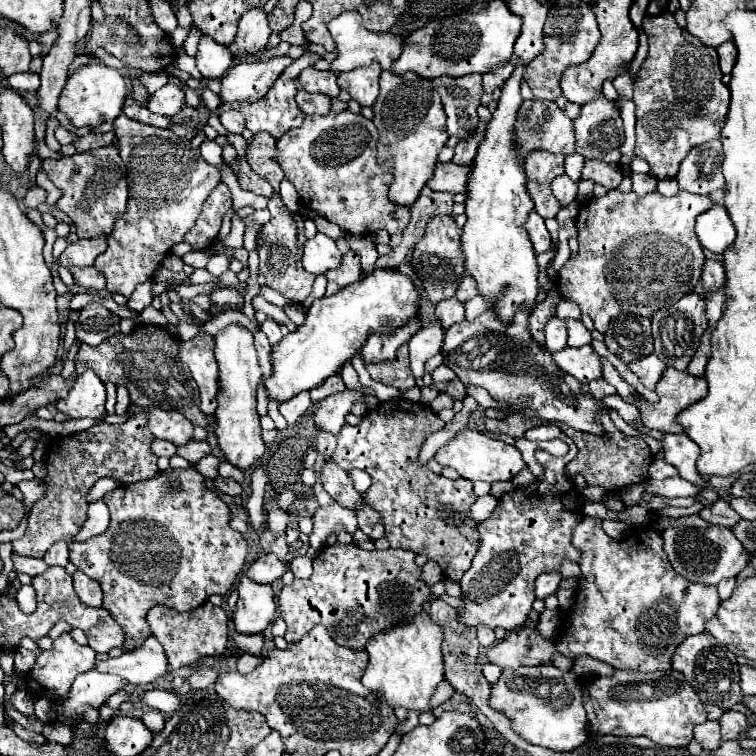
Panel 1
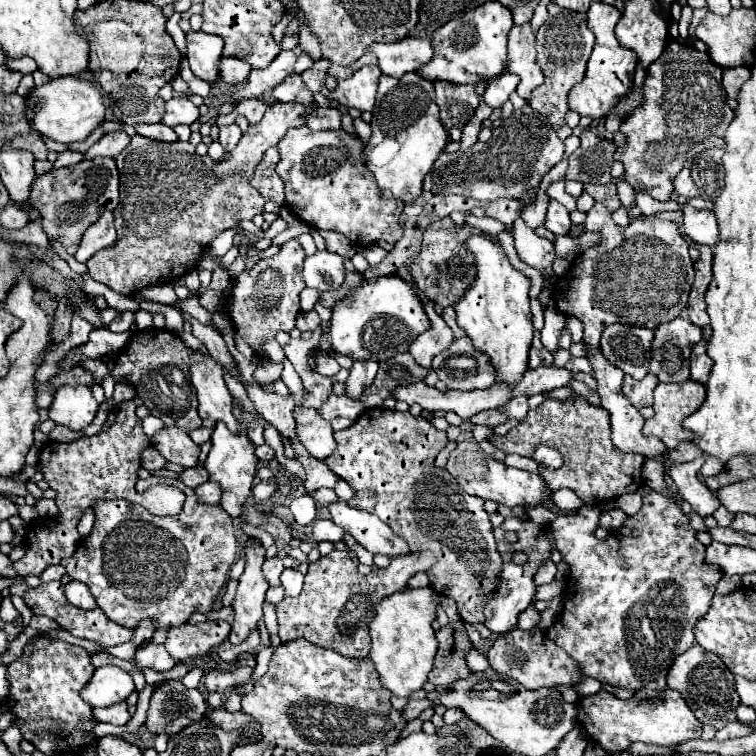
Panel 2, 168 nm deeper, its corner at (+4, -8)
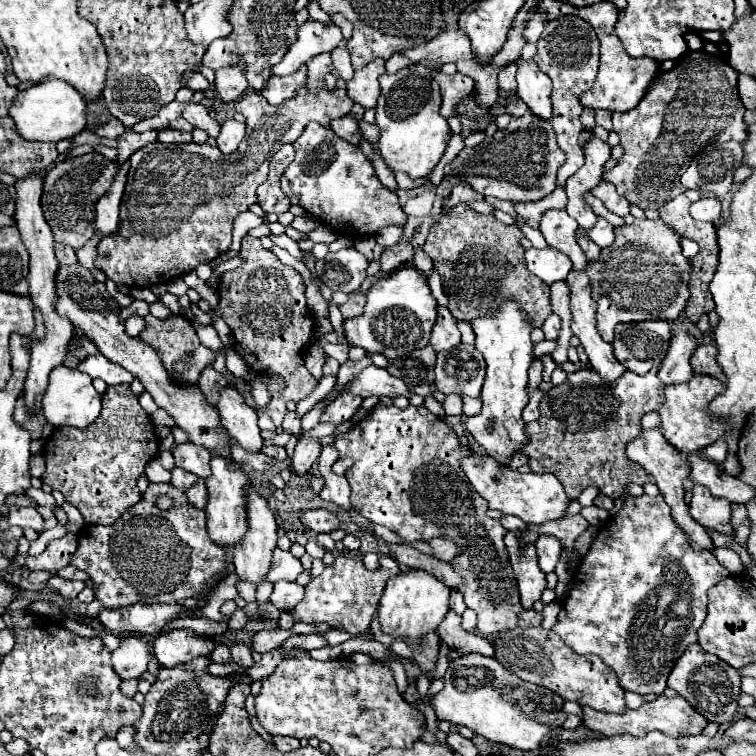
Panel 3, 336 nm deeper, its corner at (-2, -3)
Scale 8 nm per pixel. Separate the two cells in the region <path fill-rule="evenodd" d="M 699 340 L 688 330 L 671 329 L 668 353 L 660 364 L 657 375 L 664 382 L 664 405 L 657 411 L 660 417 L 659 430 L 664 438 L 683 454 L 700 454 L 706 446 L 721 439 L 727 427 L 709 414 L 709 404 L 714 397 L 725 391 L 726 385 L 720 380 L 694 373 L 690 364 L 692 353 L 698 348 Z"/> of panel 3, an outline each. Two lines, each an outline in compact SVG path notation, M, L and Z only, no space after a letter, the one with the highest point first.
M671 329L668 353L666 353L657 372L664 385L682 384L693 378L694 369L690 364L690 357L698 348L698 341L696 336L688 330Z
M694 373L688 382L675 385L665 385L664 405L657 411L660 417L659 430L664 438L683 454L700 454L706 446L721 439L727 427L719 423L709 414L709 404L714 397L719 396L726 388L725 383L703 374Z

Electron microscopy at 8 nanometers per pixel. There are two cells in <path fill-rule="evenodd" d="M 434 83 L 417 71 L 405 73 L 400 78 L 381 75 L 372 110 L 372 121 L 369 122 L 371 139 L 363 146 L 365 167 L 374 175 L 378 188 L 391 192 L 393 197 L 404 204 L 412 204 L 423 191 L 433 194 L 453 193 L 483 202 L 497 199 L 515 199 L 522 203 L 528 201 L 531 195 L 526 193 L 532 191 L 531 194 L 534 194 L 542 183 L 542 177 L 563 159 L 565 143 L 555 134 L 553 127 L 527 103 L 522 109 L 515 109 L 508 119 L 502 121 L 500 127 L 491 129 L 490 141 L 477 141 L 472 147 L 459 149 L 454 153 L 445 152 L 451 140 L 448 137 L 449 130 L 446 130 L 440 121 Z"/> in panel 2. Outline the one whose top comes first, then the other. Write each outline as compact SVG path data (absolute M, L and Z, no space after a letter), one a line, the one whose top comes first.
M408 72L400 78L381 75L376 93L375 105L372 110L372 121L369 122L372 131L371 139L363 146L365 167L374 175L381 191L391 192L399 202L412 204L423 193L423 182L431 171L438 156L445 152L448 143L449 130L440 121L439 107L435 102L434 81L424 76Z
M528 103L522 109L515 109L513 112L508 119L502 121L500 127L491 129L490 141L484 143L477 141L472 147L465 150L459 149L454 153L442 152L424 178L423 191L433 194L453 193L453 195L472 197L483 202L493 202L497 199L515 199L522 203L528 201L531 195L526 195L526 193L532 191L531 194L534 194L542 183L542 177L563 159L565 143L555 134L547 120L539 115L538 111L532 109Z

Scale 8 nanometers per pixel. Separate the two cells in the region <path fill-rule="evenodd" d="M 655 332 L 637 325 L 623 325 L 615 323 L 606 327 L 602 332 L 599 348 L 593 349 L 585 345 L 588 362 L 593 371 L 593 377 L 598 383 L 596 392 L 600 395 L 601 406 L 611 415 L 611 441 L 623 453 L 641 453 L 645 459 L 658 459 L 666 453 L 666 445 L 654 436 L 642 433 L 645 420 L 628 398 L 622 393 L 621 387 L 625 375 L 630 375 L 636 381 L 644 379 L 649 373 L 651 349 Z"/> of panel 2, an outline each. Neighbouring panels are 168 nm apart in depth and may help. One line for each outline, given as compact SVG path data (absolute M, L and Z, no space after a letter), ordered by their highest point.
M615 323L602 332L599 349L609 363L638 381L649 373L654 337L650 329Z
M585 345L588 362L593 371L593 377L598 383L596 392L600 395L601 406L607 409L611 415L611 441L614 446L623 453L641 453L645 459L658 459L666 453L666 445L663 441L654 436L645 436L642 433L645 420L640 414L640 410L636 409L632 403L628 402L628 398L622 393L621 387L625 374L622 369L614 367L606 357L600 352L599 348L593 349L589 345Z

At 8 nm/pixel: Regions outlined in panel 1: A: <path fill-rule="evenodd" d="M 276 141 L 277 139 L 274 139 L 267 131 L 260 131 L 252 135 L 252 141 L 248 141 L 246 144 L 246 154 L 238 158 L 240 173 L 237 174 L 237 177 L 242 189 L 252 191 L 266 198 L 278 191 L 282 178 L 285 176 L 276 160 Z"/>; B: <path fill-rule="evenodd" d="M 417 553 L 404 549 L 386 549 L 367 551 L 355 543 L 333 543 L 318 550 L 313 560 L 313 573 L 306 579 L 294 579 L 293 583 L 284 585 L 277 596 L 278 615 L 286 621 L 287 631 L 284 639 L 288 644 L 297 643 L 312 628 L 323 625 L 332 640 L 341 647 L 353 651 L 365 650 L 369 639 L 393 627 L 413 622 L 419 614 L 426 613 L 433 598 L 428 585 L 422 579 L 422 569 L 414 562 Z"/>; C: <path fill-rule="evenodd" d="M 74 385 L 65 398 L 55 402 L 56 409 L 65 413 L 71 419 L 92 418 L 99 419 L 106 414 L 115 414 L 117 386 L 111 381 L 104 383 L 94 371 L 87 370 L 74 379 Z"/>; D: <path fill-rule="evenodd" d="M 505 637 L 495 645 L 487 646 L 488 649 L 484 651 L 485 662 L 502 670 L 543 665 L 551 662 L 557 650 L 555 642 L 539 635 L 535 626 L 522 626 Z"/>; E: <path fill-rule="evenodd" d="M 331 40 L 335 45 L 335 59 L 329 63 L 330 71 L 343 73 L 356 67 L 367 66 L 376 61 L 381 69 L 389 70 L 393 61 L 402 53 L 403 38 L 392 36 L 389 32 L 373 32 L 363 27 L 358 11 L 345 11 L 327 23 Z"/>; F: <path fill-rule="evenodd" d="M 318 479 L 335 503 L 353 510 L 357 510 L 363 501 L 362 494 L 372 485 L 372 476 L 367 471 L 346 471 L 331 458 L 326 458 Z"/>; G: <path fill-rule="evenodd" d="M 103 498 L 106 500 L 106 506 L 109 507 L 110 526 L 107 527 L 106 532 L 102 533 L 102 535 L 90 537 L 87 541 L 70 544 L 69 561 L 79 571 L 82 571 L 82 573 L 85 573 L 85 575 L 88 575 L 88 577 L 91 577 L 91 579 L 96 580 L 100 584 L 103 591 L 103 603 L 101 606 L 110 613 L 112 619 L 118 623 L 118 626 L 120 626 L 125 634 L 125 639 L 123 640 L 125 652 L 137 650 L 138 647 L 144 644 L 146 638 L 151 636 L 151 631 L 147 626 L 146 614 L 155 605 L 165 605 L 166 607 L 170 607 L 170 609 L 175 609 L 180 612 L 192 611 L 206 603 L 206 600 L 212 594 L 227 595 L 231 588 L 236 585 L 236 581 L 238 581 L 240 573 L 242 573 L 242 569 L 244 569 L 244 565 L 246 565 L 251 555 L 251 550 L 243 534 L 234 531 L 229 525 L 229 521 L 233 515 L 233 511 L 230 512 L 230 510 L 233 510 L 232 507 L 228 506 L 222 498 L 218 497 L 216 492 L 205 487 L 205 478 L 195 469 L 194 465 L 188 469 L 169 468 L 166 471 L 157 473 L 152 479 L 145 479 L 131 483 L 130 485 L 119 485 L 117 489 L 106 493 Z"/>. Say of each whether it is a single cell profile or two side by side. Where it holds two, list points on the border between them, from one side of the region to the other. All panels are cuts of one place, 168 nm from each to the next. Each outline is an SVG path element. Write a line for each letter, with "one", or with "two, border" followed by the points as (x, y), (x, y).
A: two, border (244, 155), (247, 164), (275, 191)
B: one
C: two, border (104, 383), (103, 386), (106, 394), (103, 406), (106, 413)
D: one
E: one
F: two, border (349, 471), (353, 488), (361, 494)
G: one

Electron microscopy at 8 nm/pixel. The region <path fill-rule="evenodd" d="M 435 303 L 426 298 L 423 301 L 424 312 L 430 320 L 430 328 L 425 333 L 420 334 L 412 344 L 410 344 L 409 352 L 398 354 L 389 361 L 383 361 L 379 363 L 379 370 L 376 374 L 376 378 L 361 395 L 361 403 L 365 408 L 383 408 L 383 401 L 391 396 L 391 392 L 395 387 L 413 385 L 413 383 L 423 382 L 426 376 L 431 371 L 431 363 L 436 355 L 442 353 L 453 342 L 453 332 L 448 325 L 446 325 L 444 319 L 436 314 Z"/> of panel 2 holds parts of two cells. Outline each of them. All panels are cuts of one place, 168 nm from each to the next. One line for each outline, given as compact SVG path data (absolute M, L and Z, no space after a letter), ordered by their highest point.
M430 298L423 301L424 312L430 320L430 328L420 334L409 347L409 352L414 356L416 363L427 368L431 368L434 357L450 347L453 342L452 329L440 315L436 314L434 306L435 303Z
M410 352L380 362L375 380L361 395L361 403L365 408L383 408L383 401L391 396L395 387L423 382L430 371L431 368L416 363Z

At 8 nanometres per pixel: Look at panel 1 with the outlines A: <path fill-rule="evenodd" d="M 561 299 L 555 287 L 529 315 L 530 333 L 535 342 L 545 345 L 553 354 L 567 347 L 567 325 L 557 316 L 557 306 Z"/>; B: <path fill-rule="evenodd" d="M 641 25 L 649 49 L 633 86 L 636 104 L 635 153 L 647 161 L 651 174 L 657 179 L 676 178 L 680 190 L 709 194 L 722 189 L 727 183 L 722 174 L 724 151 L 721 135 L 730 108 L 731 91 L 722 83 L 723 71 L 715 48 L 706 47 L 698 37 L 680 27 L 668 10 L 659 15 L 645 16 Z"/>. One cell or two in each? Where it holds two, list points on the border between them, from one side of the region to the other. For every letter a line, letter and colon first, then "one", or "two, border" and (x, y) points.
A: two, border (556, 316), (543, 329), (545, 344)
B: two, border (720, 139), (711, 138), (697, 144), (679, 163), (676, 177)

